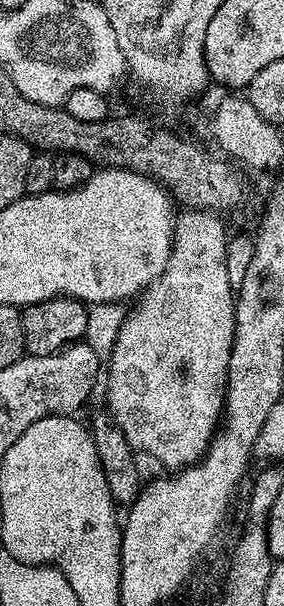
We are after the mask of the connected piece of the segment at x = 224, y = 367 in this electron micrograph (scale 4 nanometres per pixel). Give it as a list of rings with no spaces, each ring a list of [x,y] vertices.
[[[184,210],[177,215],[176,227],[172,229],[172,253],[166,262],[166,270],[162,270],[159,278],[145,292],[141,292],[135,303],[131,305],[133,306],[132,313],[129,311],[125,315],[124,322],[120,325],[120,333],[116,336],[114,346],[106,360],[106,380],[108,376],[106,411],[108,415],[120,427],[126,442],[133,450],[139,450],[141,453],[144,451],[146,455],[153,456],[158,463],[172,468],[168,470],[179,470],[196,463],[203,456],[204,451],[208,449],[209,442],[218,431],[224,410],[224,391],[228,388],[228,367],[236,329],[236,298],[230,286],[230,277],[226,275],[226,246],[230,239],[230,232],[224,229],[224,224],[220,220],[223,219],[217,213],[207,210]]]

